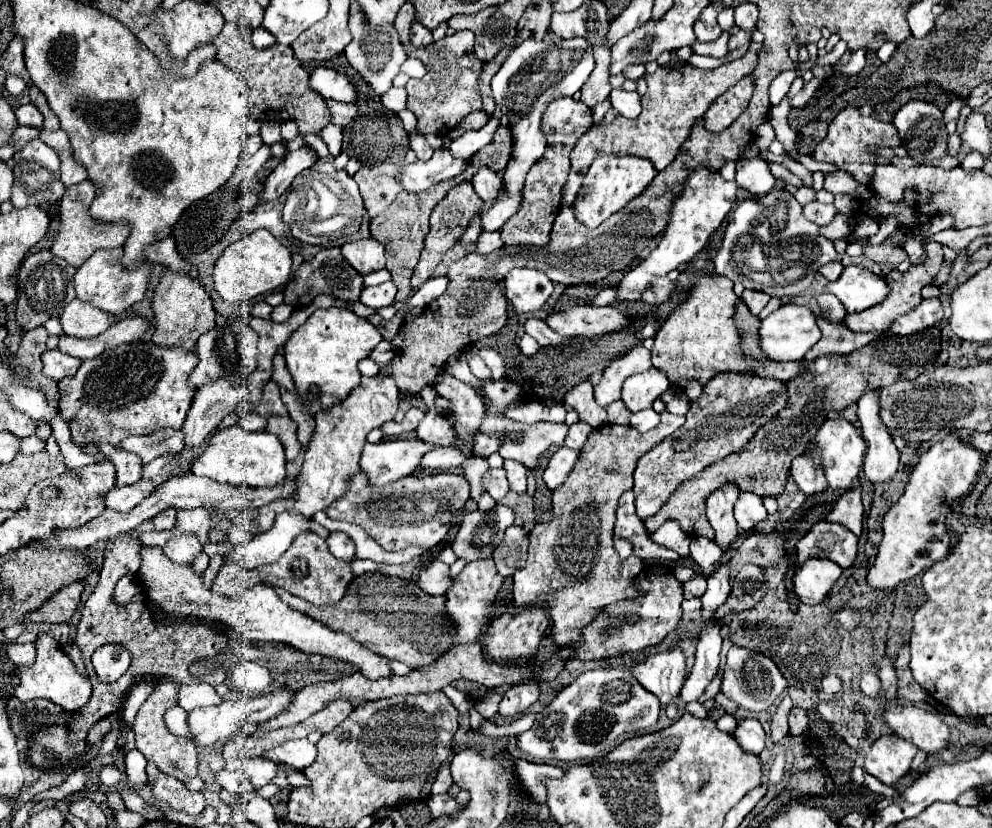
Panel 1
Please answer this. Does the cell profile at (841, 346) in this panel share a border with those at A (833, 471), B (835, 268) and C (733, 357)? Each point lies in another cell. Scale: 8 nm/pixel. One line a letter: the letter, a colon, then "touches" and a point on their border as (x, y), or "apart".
A: apart
B: apart
C: apart

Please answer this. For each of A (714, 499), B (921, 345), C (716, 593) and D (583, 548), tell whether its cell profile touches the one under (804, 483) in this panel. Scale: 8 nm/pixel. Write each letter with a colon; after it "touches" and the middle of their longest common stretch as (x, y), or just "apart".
A: apart
B: touches (793, 460)
C: apart
D: apart

